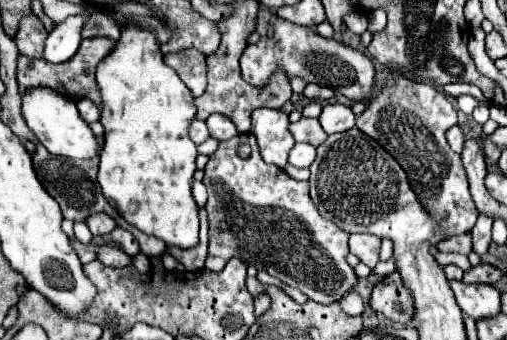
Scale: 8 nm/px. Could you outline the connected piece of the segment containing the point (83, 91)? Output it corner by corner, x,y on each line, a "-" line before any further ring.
87,38
87,40
81,42
77,54
71,60
63,62
63,64
51,64
51,62
45,62
41,58
19,56
19,60
17,60
17,84
19,84
19,92
25,92
27,88
47,86
51,90
61,92
67,98
71,98
71,96
91,98
101,108
101,94
99,94
99,86
97,86
97,80
95,80
95,68
115,48
115,44
117,42
111,40
111,38

